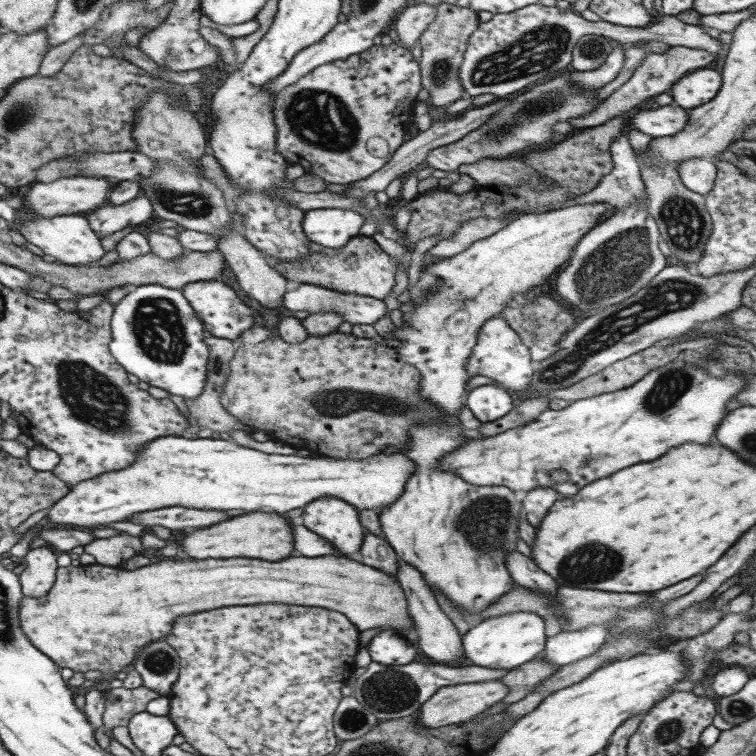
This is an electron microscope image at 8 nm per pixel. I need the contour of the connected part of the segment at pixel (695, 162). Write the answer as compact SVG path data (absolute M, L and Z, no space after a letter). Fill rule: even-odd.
M692 157L678 163L677 171L682 184L692 192L706 195L715 185L717 168L704 157Z

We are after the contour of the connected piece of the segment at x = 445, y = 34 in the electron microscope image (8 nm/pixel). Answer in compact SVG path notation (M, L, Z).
M440 2L437 10L436 17L419 38L420 44L422 44L419 64L420 76L422 88L426 88L430 94L428 102L432 106L448 107L456 100L467 96L462 83L460 83L458 72L460 72L463 54L468 48L468 38L478 28L480 20L474 10L454 6L454 4Z

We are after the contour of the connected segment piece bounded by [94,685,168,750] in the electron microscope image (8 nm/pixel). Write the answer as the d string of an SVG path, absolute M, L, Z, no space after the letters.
M144 685L128 690L128 688L113 688L105 692L105 710L103 712L102 727L95 729L94 737L98 745L108 750L112 740L112 730L116 726L127 726L130 718L137 713L144 712L146 707L163 704L168 696L152 690Z

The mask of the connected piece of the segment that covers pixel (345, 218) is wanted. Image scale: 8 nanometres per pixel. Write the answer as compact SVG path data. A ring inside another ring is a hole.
M328 207L306 211L302 228L311 242L328 248L342 248L358 235L364 221L364 216L354 210Z

